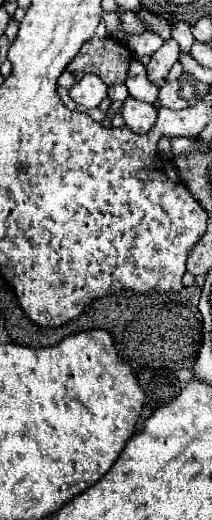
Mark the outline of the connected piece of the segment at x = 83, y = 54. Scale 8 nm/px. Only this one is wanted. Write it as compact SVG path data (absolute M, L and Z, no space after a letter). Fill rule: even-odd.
M93 36L81 46L79 54L67 64L67 72L71 72L75 78L93 72L109 86L115 82L125 82L131 60L133 54L125 44L113 40L111 36L107 38Z

